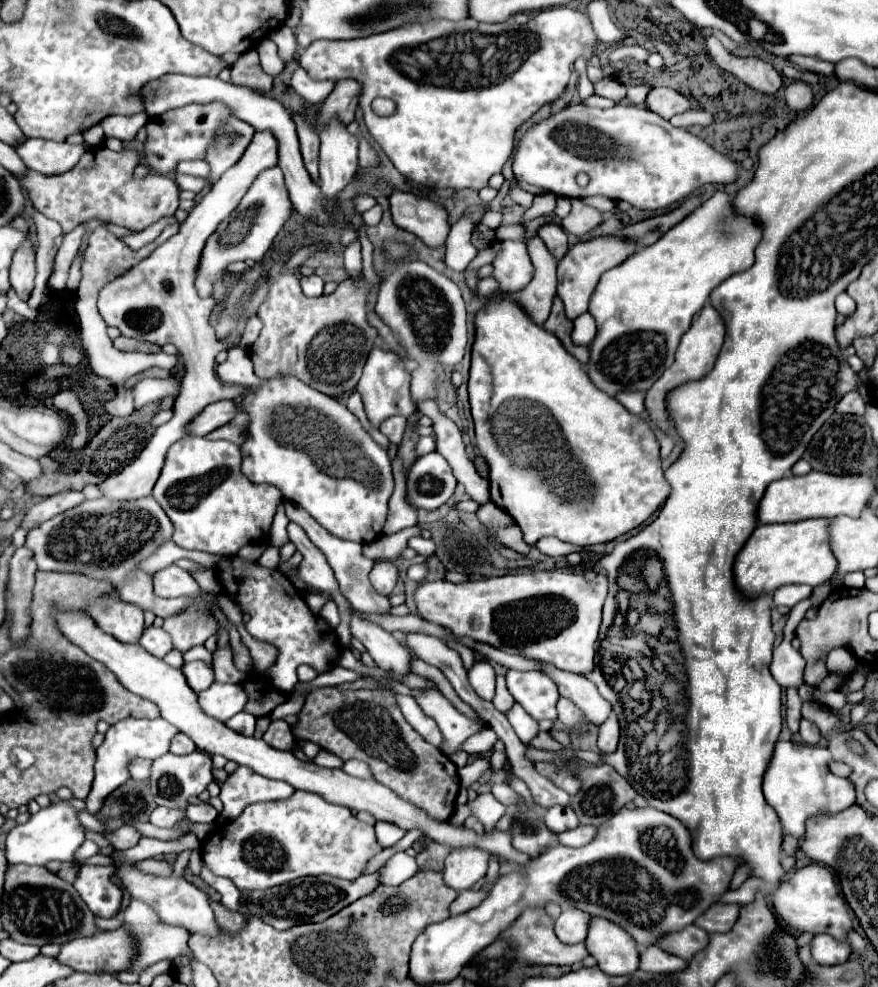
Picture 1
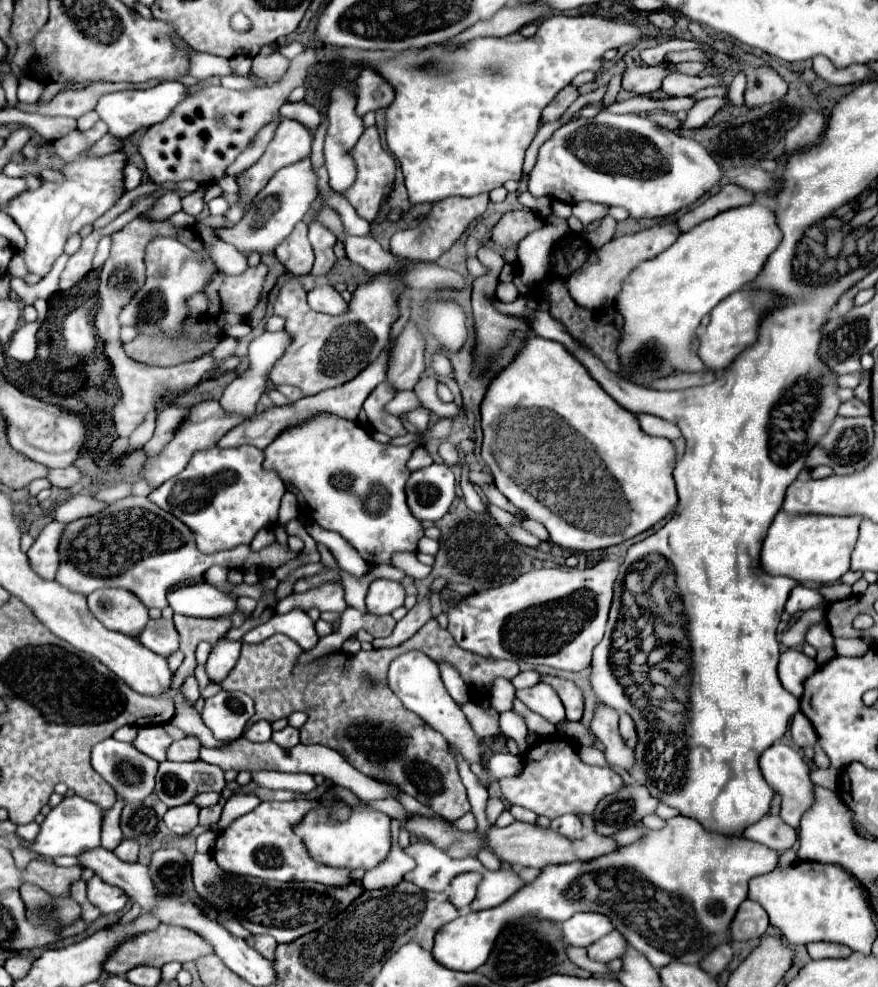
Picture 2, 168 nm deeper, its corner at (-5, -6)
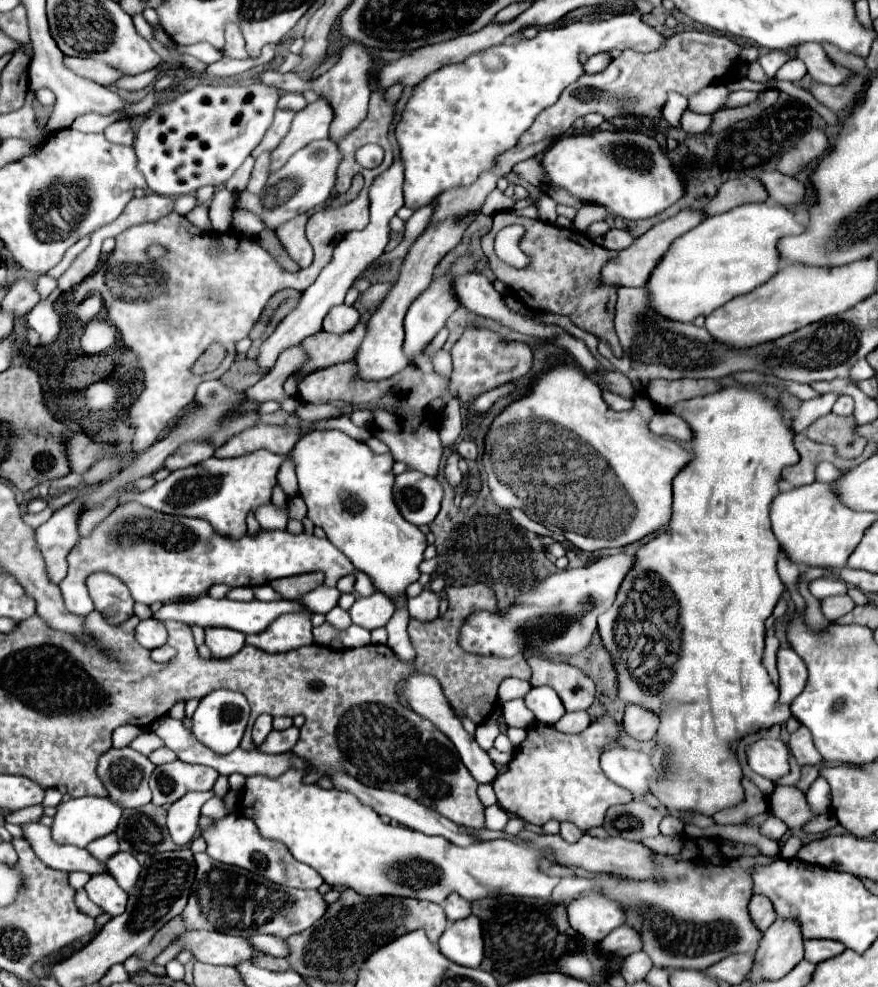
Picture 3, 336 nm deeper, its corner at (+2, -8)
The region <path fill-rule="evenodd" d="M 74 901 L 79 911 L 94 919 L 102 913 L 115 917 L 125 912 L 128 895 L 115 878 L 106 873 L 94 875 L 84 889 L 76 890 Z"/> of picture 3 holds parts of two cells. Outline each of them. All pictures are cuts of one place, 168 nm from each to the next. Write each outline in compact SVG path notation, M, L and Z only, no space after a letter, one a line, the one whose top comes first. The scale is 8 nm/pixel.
M111 874L94 875L84 890L89 900L103 909L103 913L115 917L125 912L128 895Z
M84 889L76 890L74 894L75 905L77 905L77 909L84 914L88 914L89 917L99 916L103 913L103 909L97 904L94 904L91 900L89 900L88 894Z

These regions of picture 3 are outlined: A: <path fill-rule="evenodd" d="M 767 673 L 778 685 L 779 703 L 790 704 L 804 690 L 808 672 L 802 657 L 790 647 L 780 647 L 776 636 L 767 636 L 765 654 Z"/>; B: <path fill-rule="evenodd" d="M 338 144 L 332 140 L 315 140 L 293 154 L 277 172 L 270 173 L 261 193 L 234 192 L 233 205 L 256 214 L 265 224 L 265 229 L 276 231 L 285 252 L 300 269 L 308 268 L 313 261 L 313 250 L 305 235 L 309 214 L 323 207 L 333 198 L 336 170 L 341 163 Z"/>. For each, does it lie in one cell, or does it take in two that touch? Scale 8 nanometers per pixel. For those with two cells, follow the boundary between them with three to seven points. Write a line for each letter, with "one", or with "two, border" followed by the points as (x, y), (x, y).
A: two, border (780, 647), (775, 655), (778, 684)
B: two, border (308, 214), (306, 212), (296, 215), (275, 230)

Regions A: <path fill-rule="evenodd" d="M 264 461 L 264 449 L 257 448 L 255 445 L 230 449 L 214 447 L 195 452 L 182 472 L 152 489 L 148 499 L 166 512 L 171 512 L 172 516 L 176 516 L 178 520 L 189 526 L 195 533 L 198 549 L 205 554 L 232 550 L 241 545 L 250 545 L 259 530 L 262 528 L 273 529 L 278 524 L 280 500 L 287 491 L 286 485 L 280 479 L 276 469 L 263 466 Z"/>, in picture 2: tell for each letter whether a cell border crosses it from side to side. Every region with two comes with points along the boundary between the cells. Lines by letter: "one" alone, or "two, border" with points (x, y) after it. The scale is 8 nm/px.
A: one

